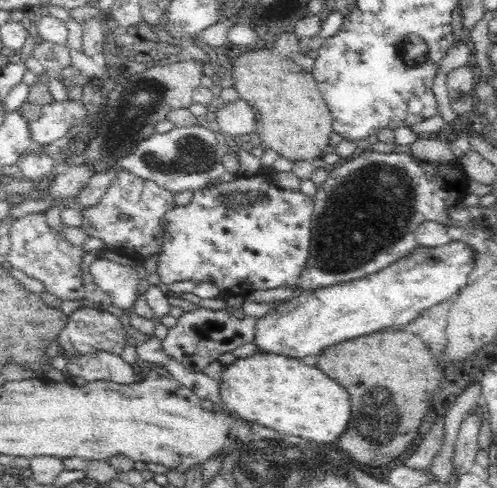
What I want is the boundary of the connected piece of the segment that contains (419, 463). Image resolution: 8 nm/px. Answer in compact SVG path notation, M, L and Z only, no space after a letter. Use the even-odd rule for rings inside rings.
M439 417L431 424L417 450L404 461L403 465L414 470L428 468L436 453L441 449L444 438L444 421Z

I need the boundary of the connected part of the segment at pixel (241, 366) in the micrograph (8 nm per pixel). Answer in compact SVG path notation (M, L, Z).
M255 353L225 367L220 382L220 396L224 406L233 410L243 420L271 428L282 435L294 435L304 440L332 444L347 431L351 414L346 388L331 380L316 366L308 366L300 359L278 353Z

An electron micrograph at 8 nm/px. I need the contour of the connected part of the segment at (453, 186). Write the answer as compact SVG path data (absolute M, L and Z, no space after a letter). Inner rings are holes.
M371 149L342 160L329 169L326 181L317 188L311 218L312 240L308 268L298 280L293 281L294 286L297 286L299 292L326 288L383 270L406 257L418 246L415 231L420 222L431 220L450 226L448 208L462 204L467 194L468 178L459 164L427 163L403 153L383 153Z

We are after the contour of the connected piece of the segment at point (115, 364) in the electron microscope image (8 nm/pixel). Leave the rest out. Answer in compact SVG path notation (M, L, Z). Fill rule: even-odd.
M104 351L70 359L67 368L72 377L83 378L86 383L107 380L116 384L133 384L135 380L132 365L121 356Z

